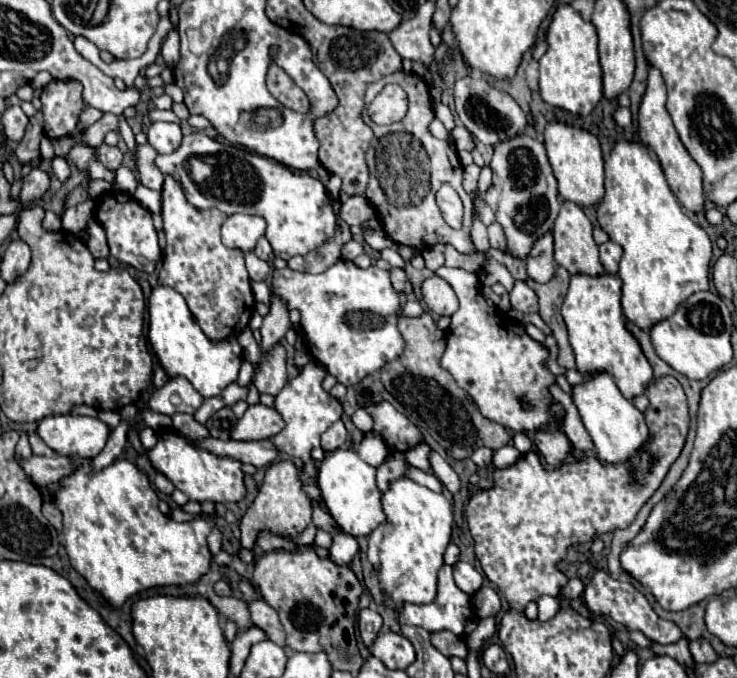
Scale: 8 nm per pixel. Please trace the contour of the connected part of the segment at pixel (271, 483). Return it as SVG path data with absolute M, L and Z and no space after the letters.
M291 460L271 464L265 472L265 480L257 492L257 498L253 500L253 504L249 506L241 520L241 544L243 548L251 550L255 546L257 532L263 528L277 536L297 536L311 524L311 514L313 506L299 480L299 468Z

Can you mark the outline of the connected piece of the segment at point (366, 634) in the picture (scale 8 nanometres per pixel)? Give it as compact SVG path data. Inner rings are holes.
M365 608L359 612L359 634L361 634L361 640L363 644L369 648L373 644L373 640L377 638L379 630L381 630L381 616L371 610L371 608Z

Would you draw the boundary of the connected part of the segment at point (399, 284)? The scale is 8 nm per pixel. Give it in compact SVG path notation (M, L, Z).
M393 268L389 274L391 274L393 288L401 294L401 292L405 290L405 284L407 284L407 276L405 276L405 272L403 272L403 270L399 270L399 268Z

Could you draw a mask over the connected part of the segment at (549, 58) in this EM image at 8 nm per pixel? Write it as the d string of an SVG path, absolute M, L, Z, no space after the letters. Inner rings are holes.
M559 4L551 24L547 28L547 52L539 60L539 92L543 100L551 106L563 108L571 114L581 114L587 116L603 98L603 72L599 64L599 54L597 54L597 32L595 26L587 20L581 18L581 14L571 6L571 4Z

